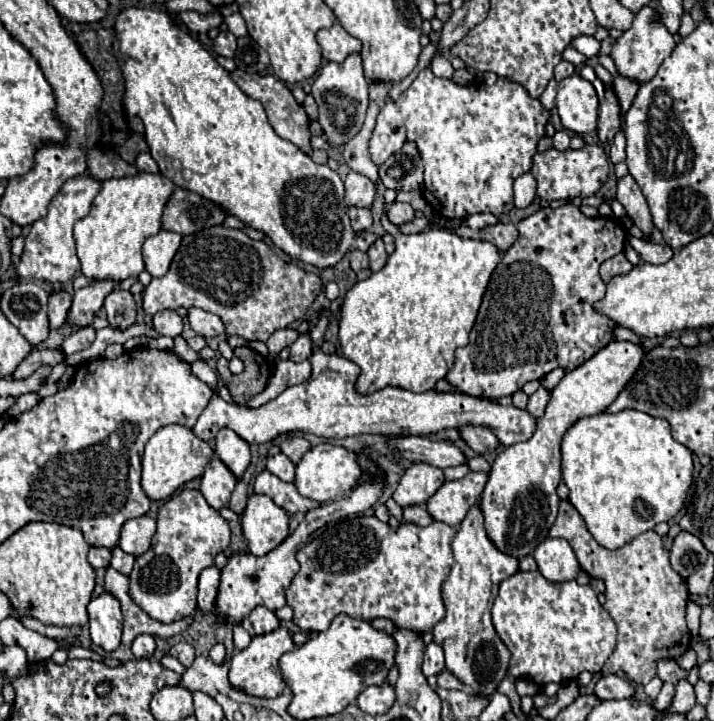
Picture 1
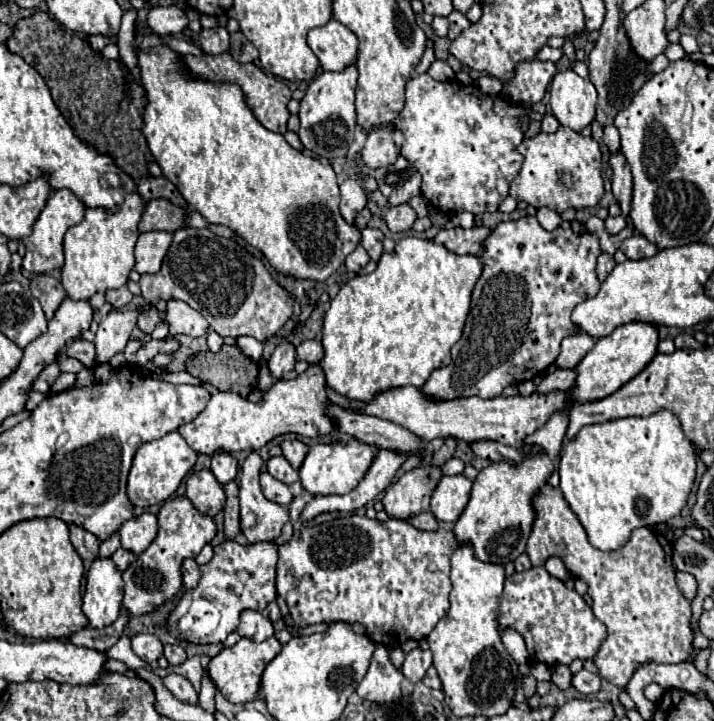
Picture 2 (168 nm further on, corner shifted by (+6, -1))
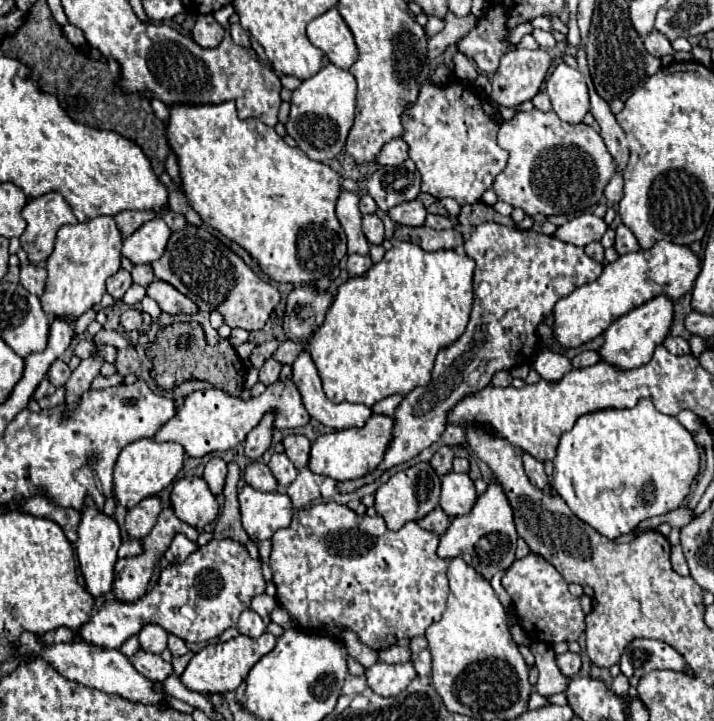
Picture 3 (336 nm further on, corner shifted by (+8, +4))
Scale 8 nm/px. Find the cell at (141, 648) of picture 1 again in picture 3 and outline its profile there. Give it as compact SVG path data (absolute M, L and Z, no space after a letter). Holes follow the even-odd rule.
M150 623L150 625L146 625L146 627L138 633L138 639L140 639L140 647L142 647L142 649L160 655L160 653L166 649L168 631L162 629L162 627L156 625L156 623Z

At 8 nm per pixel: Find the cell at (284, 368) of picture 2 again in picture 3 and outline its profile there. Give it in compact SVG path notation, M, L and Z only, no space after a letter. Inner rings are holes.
M272 357L260 367L258 371L258 381L264 383L264 385L272 385L278 381L278 375L280 375L280 369L282 365L278 365L278 361L274 361Z

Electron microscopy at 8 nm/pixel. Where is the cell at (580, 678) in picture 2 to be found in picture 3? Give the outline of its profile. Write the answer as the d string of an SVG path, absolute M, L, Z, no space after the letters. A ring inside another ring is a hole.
M566 651L566 653L556 655L556 665L560 667L560 671L562 671L566 677L574 677L574 675L578 675L582 663L580 663L580 655L578 655L578 653Z

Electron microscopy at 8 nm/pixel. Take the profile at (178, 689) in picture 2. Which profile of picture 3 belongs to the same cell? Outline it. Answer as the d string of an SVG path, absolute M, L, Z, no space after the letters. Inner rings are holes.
M138 649L134 655L132 655L132 665L140 671L140 673L146 673L146 677L150 677L152 681L164 681L170 673L174 673L170 669L170 663L166 663L160 655L154 655L154 653L148 653L144 649Z

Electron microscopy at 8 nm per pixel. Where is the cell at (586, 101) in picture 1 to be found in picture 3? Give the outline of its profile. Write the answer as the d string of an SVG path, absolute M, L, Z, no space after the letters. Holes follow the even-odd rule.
M560 63L546 79L546 91L552 99L552 109L566 123L580 123L590 109L584 77L566 63Z

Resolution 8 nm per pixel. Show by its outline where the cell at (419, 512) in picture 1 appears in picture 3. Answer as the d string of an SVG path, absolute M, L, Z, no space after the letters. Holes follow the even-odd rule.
M440 507L434 509L432 513L428 513L422 521L418 521L418 525L420 525L422 529L432 531L432 533L436 533L436 535L442 535L442 533L448 529L450 523L452 523L452 519L450 519Z

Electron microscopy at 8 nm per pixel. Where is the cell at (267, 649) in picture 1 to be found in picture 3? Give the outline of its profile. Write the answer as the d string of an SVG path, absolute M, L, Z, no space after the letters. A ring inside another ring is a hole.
M264 633L258 639L246 637L246 635L238 635L230 641L220 641L216 645L208 645L202 651L198 651L190 663L186 665L184 673L180 675L180 681L184 683L184 687L188 687L190 691L198 691L204 695L212 695L212 693L226 693L226 691L234 691L244 677L248 675L248 671L254 667L254 663L264 657L266 653L270 653L276 645L276 637L272 633Z

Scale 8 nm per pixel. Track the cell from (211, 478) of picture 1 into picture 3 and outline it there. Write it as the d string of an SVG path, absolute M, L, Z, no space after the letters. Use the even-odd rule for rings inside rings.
M202 477L178 479L170 493L170 507L180 521L192 525L198 531L218 517L216 497L210 493Z

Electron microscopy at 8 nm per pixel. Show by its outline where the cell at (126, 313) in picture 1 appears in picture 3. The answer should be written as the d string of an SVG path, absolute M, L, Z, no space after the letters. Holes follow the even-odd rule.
M126 269L116 271L116 273L106 281L108 293L110 293L114 299L120 299L130 285L132 285L132 277L130 277L130 273L128 273Z

